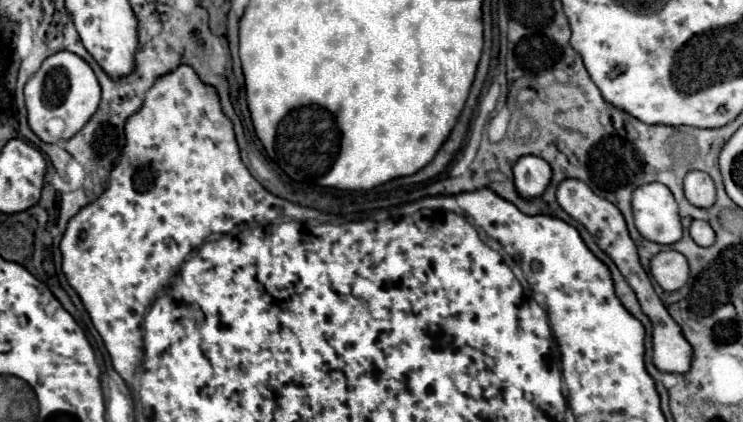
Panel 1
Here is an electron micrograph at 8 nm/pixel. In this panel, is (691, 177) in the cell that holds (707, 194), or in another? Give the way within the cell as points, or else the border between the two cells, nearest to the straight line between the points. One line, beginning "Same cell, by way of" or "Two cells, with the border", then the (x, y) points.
Same cell, by way of (698, 187)

